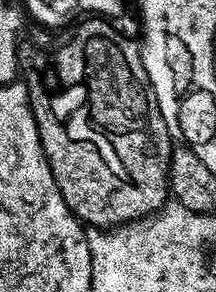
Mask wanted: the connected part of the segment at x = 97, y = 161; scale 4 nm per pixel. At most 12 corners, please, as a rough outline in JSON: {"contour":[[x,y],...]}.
{"contour":[[88,17],[18,67],[76,218],[169,202],[174,140],[140,43]]}

